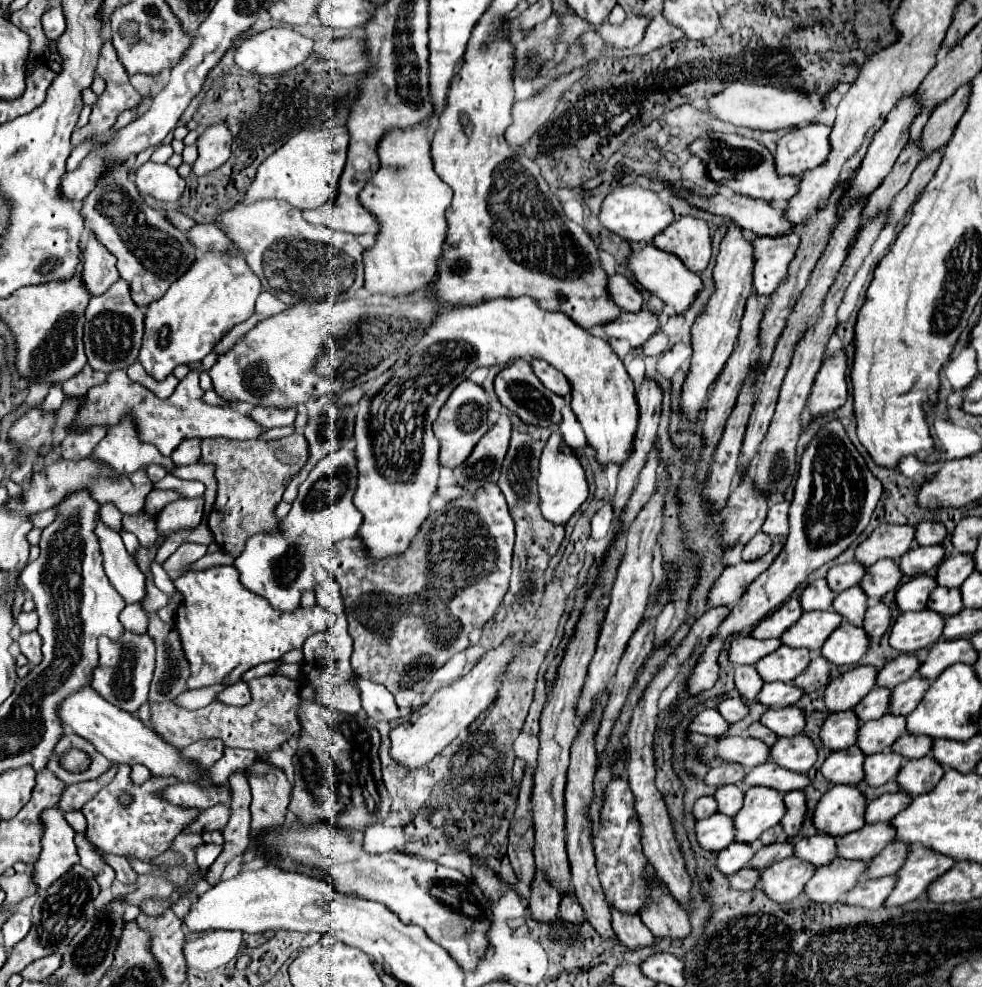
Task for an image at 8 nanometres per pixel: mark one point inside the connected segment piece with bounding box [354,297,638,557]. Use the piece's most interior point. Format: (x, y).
(397, 452)

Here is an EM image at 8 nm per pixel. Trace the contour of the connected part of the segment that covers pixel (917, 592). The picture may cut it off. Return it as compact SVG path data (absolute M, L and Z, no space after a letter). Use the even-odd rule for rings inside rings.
M918 575L896 591L896 603L902 611L922 611L936 587L938 583L934 583L934 575Z

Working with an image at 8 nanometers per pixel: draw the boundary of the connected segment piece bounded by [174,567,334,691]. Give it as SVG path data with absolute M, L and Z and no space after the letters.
M236 567L190 571L176 579L174 585L186 599L176 611L176 629L182 639L182 651L186 651L186 661L190 663L186 691L238 683L248 669L280 659L286 651L302 647L310 635L334 623L330 611L318 605L310 609L298 607L298 611L278 611L270 607L266 599L242 587Z

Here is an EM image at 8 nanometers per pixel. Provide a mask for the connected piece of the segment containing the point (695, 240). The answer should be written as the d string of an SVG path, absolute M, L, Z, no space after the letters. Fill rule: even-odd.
M682 217L670 223L654 237L654 245L666 253L678 255L688 271L700 273L710 263L710 229L698 217Z

